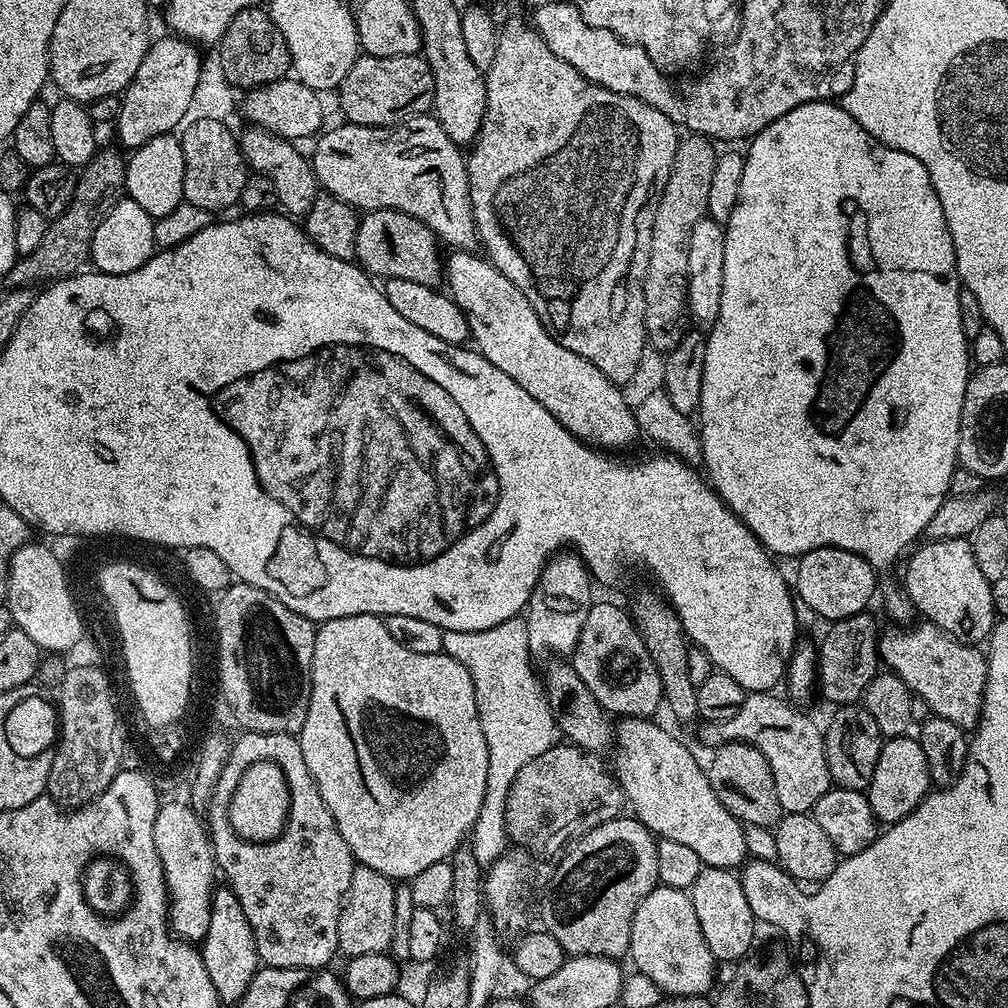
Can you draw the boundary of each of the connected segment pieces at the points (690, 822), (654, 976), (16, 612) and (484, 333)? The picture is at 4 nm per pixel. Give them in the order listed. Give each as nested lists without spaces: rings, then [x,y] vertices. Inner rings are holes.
[[[629,716],[621,719],[614,728],[614,753],[616,752],[616,768],[614,775],[624,791],[625,801],[630,805],[635,819],[642,821],[661,840],[682,842],[694,854],[698,854],[701,865],[710,868],[739,869],[749,855],[746,838],[744,837],[745,825],[718,802],[718,794],[708,781],[707,771],[696,761],[696,756],[676,736],[671,736],[666,729],[652,718]]]
[[[657,886],[642,898],[632,923],[630,960],[636,963],[635,971],[650,978],[664,994],[703,996],[708,992],[712,979],[717,979],[718,964],[702,938],[698,914],[694,914],[691,895],[685,889]]]
[[[29,542],[13,554],[12,561],[8,563],[6,606],[12,615],[13,625],[30,634],[30,638],[34,638],[45,653],[67,653],[86,629],[74,601],[64,593],[64,580],[58,578],[58,570],[47,543]]]
[[[452,250],[446,256],[446,284],[448,280],[447,295],[452,297],[452,301],[460,307],[464,312],[464,317],[468,323],[471,343],[474,345],[475,351],[485,356],[491,364],[498,366],[498,370],[502,370],[502,374],[510,374],[510,378],[514,378],[514,382],[518,382],[518,386],[522,386],[522,390],[526,390],[526,394],[530,394],[530,398],[538,398],[538,402],[542,402],[542,406],[546,406],[546,410],[550,410],[550,414],[554,414],[554,418],[558,418],[558,422],[562,422],[562,426],[566,430],[570,430],[570,434],[574,434],[584,444],[591,444],[593,448],[601,450],[620,450],[616,448],[628,448],[638,439],[638,431],[636,427],[636,414],[633,405],[628,405],[628,400],[623,396],[621,385],[615,384],[610,378],[606,378],[606,374],[602,374],[602,370],[598,370],[598,366],[594,366],[594,362],[586,362],[586,358],[582,358],[578,354],[574,354],[574,350],[566,350],[566,346],[562,346],[549,332],[543,322],[538,318],[538,314],[534,310],[534,306],[530,306],[530,298],[526,298],[526,294],[522,294],[522,290],[518,290],[518,286],[514,286],[514,282],[510,282],[510,278],[506,278],[506,274],[502,274],[492,265],[491,260],[483,255],[477,254],[472,250]]]

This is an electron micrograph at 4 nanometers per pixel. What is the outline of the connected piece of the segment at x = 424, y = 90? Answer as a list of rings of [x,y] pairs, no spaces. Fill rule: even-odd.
[[[423,55],[414,56],[357,56],[338,89],[343,119],[349,124],[371,128],[390,128],[402,124],[411,116],[433,111],[434,74]]]

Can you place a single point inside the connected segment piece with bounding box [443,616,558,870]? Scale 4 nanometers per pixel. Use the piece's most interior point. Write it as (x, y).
(517, 721)

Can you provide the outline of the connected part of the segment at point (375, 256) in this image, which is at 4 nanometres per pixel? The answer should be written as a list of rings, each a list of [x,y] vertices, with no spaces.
[[[379,208],[373,212],[364,212],[360,216],[360,225],[356,235],[356,259],[369,276],[373,278],[406,278],[406,282],[418,282],[422,286],[436,288],[442,280],[442,252],[436,233],[431,232],[418,218],[405,212]]]

